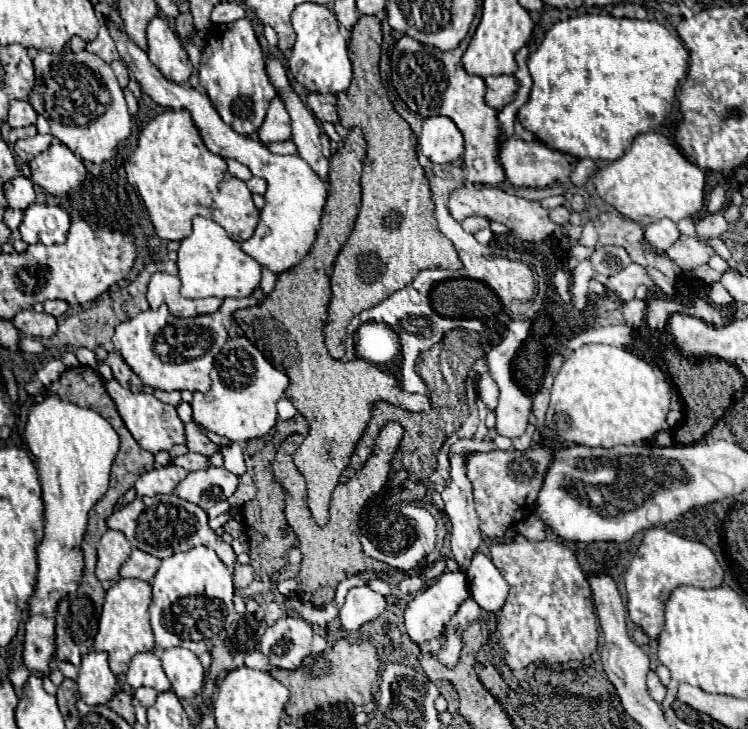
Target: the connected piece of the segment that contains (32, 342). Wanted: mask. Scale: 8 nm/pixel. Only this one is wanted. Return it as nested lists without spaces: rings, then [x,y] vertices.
[[[24,337],[24,339],[20,341],[20,347],[22,347],[24,353],[32,353],[32,355],[40,355],[40,353],[44,351],[42,341],[36,339],[36,337]]]

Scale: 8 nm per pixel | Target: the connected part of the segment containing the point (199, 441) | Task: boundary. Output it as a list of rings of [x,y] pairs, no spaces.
[[[194,421],[186,423],[186,447],[190,451],[206,455],[206,457],[212,457],[220,449],[220,445],[212,443],[204,433],[198,431],[198,425]]]

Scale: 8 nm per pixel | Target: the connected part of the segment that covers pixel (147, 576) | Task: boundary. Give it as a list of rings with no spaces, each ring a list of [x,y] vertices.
[[[132,549],[128,561],[120,567],[120,577],[136,577],[136,579],[150,581],[156,575],[158,567],[160,567],[160,559],[140,549]]]

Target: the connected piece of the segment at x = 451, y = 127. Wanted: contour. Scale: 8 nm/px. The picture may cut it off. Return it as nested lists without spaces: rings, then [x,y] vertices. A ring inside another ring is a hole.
[[[444,115],[424,119],[420,133],[420,149],[432,163],[452,163],[464,153],[464,139],[456,123]]]

